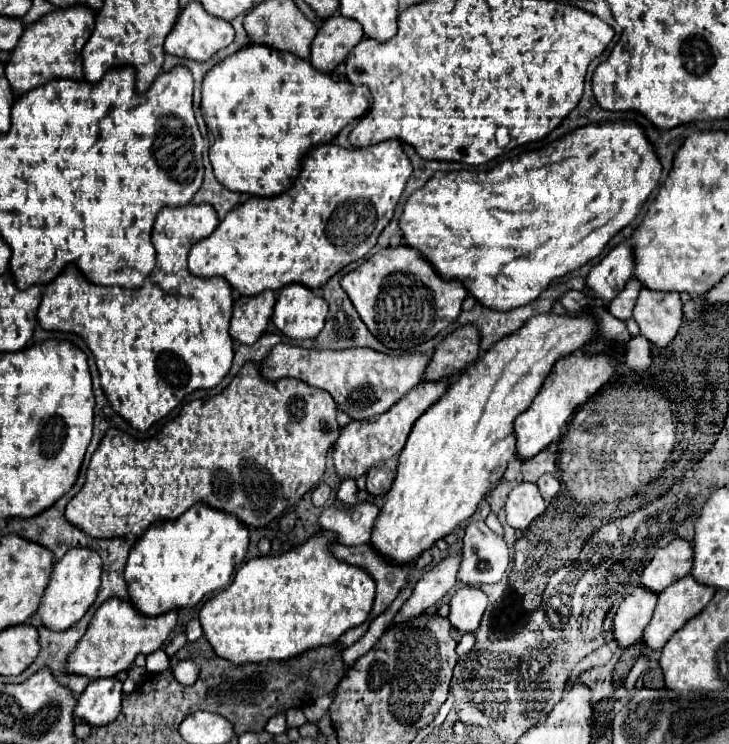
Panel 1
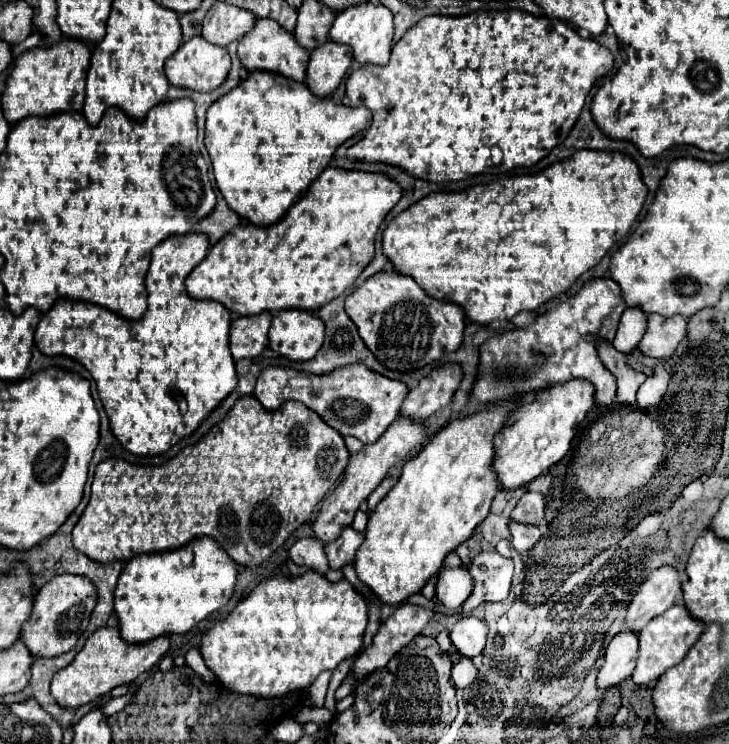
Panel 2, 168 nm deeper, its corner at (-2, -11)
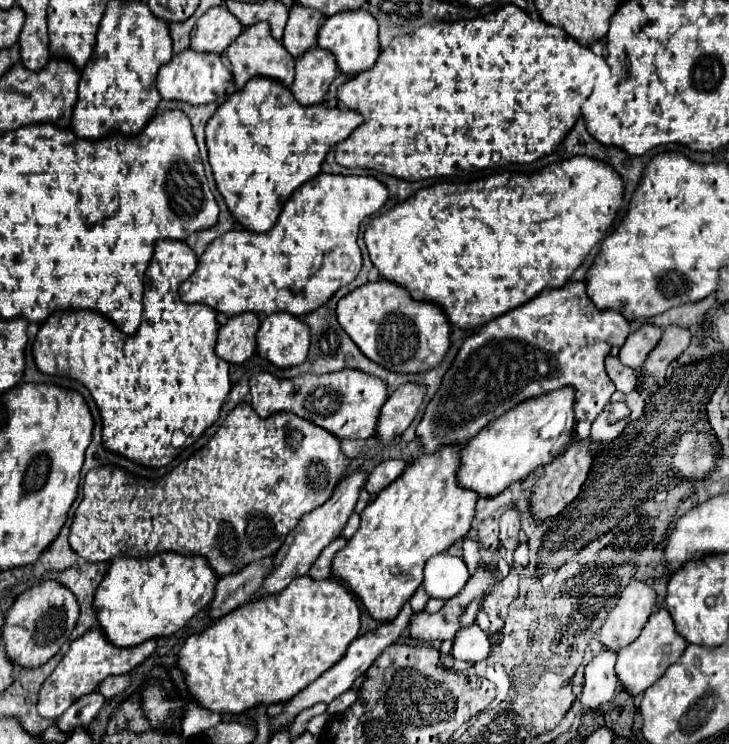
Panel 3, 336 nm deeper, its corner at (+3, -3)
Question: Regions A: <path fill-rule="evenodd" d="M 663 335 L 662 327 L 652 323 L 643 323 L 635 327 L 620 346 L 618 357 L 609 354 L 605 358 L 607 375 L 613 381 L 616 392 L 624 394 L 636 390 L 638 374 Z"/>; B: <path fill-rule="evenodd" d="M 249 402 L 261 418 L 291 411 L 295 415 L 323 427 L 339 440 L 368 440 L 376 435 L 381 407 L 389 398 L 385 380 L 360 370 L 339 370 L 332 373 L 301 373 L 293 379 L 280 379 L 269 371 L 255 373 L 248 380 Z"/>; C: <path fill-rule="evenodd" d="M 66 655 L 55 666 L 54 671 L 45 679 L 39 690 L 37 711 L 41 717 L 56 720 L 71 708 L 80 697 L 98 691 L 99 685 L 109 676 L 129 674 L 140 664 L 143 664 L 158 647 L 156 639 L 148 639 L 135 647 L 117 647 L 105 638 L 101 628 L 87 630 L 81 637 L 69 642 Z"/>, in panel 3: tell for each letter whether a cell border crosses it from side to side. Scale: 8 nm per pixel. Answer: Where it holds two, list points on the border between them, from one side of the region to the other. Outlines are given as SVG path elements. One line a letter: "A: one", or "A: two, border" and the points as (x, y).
A: two, border (618, 357), (623, 364), (638, 373)
B: one
C: one

